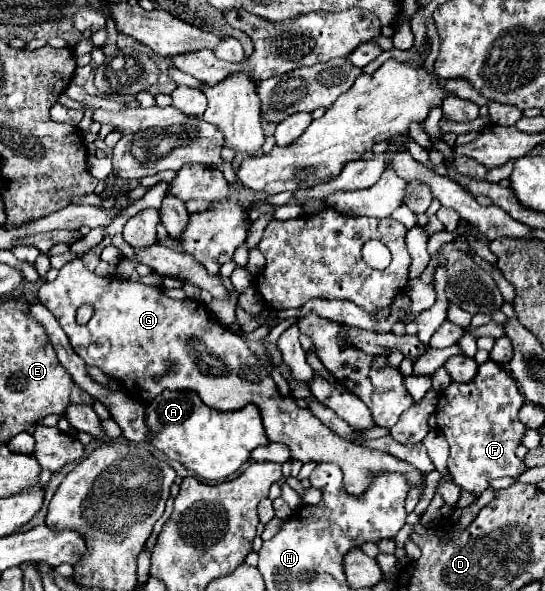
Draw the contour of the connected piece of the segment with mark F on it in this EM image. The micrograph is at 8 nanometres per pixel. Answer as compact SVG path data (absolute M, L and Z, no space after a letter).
M492 360L478 366L472 382L452 382L444 390L436 408L436 424L450 444L448 468L456 486L480 496L490 480L518 476L524 472L524 462L516 458L516 448L526 426L518 420L518 410L524 404L514 378Z

